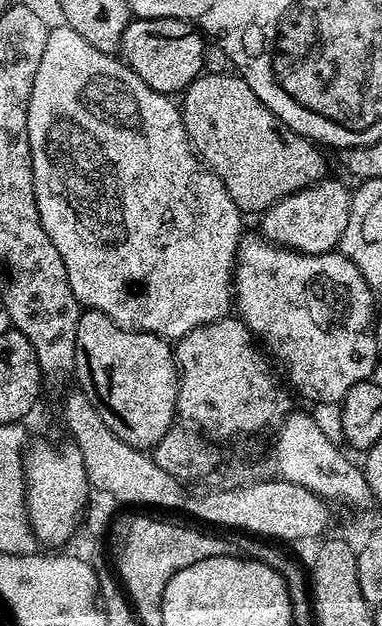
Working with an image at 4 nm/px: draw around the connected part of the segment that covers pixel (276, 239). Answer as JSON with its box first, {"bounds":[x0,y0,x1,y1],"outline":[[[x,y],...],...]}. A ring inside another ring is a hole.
{"bounds":[261,177,353,255],"outline":[[[324,177],[312,187],[306,187],[297,193],[286,195],[281,201],[274,203],[268,211],[262,212],[263,228],[261,228],[261,234],[263,238],[270,243],[276,243],[279,247],[287,247],[290,251],[300,251],[306,255],[324,255],[335,251],[345,233],[345,225],[349,225],[353,191],[350,186],[347,188],[341,180],[331,178]]]}

